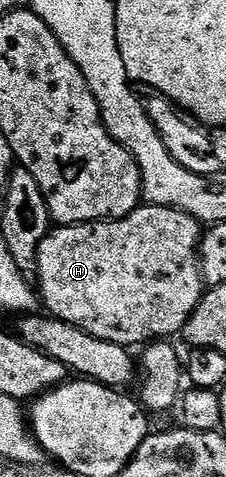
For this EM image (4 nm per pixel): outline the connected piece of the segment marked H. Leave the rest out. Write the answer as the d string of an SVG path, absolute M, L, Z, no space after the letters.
M141 204L137 206L136 210L134 212L130 212L127 216L125 216L125 218L118 218L115 220L109 220L107 222L84 222L81 226L56 226L55 228L49 230L48 235L46 236L46 240L42 240L40 251L38 252L38 272L40 273L40 277L38 279L38 294L39 297L42 299L43 309L47 311L47 313L51 315L51 317L62 320L66 324L74 324L74 328L82 328L82 332L90 332L90 336L98 336L98 340L106 340L107 342L118 344L119 346L140 348L150 342L171 339L173 337L171 334L179 335L181 331L183 331L185 324L188 322L188 317L190 317L190 315L194 312L194 308L198 305L201 298L203 298L206 293L206 283L204 277L202 276L202 272L200 271L201 237L202 224L194 216L190 216L186 212L175 210L174 208L170 208L169 206L150 206L147 204Z

